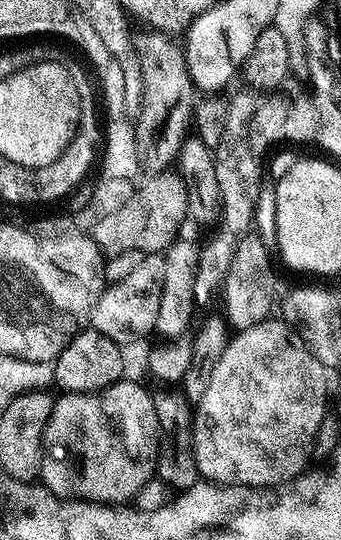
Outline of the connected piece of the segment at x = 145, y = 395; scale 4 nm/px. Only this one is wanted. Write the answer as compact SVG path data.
M121 379L115 381L110 387L101 389L98 393L64 393L55 398L52 406L52 414L46 423L44 432L44 458L40 468L39 480L45 489L49 489L56 497L63 497L70 501L95 501L97 505L123 506L131 502L142 491L142 483L146 483L151 477L156 476L156 457L160 454L160 424L158 423L158 411L154 411L152 393L144 390L136 381Z

